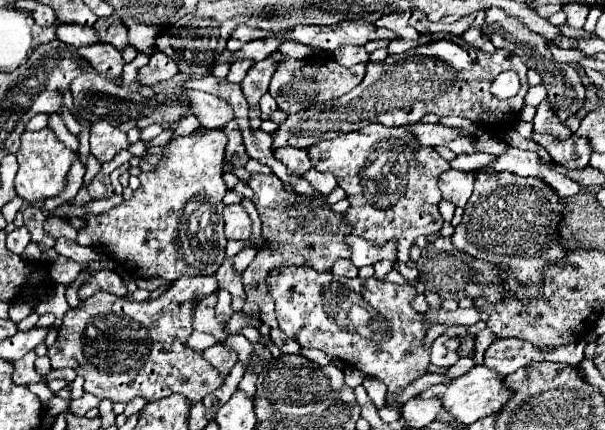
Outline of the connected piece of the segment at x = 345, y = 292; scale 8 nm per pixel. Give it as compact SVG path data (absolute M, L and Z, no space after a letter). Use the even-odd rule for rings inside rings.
M308 264L274 268L270 270L266 284L268 284L270 296L276 302L276 318L278 318L280 330L284 330L290 338L294 338L302 348L322 350L328 356L336 356L344 360L346 364L362 370L364 374L384 382L388 386L388 408L402 414L402 404L396 402L396 392L412 384L416 378L424 376L430 366L430 348L424 346L426 330L430 326L424 322L424 314L412 308L412 300L418 294L412 284L398 286L384 280L376 280L374 276L372 278L344 278L332 272L318 272ZM354 304L360 304L362 308L370 312L372 316L370 324L362 324L356 328L352 326L352 322L348 320L348 314Z

